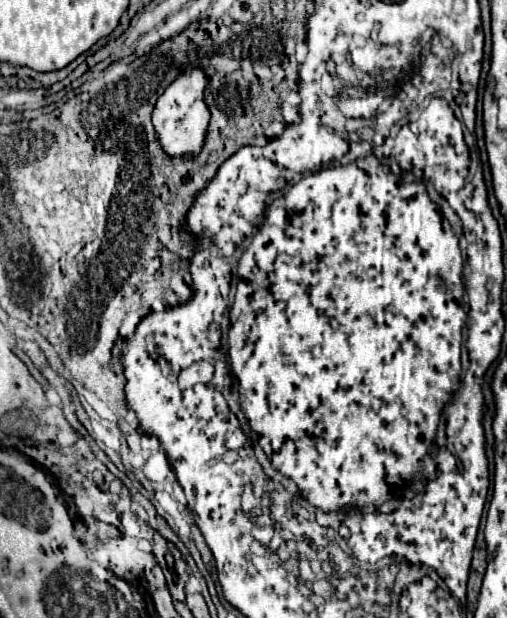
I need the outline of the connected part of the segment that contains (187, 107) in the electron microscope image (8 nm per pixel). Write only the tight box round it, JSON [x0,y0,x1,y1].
[153,69,209,155]

